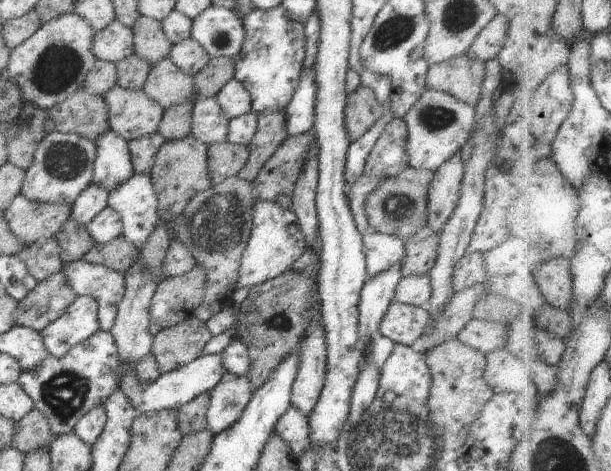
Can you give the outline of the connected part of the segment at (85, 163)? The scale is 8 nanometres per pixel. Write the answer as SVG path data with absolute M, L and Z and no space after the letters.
M52 131L39 142L34 154L34 161L25 171L21 194L28 201L36 203L71 206L76 198L93 180L93 163L97 147L93 141L76 133Z

